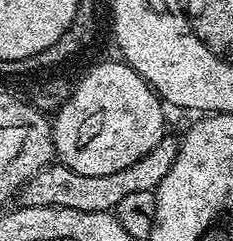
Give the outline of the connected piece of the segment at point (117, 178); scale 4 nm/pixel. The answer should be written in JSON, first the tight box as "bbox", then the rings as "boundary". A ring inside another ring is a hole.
{"bbox":[21,133,178,213],"boundary":[[[166,133],[163,134],[159,143],[152,145],[152,149],[144,153],[144,157],[140,157],[140,161],[132,161],[132,165],[124,169],[116,169],[116,173],[85,175],[76,173],[63,163],[51,161],[35,172],[27,183],[22,184],[21,202],[27,207],[59,207],[60,209],[76,209],[84,213],[113,212],[114,207],[120,205],[120,200],[129,197],[132,193],[157,192],[160,181],[164,181],[168,169],[172,167],[172,161],[176,161],[177,152],[178,139]]]}

